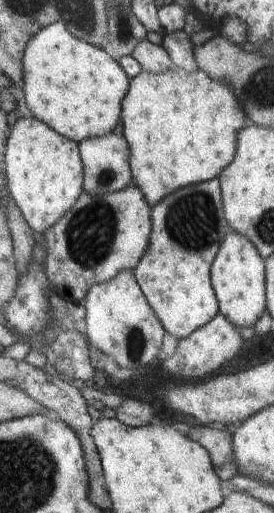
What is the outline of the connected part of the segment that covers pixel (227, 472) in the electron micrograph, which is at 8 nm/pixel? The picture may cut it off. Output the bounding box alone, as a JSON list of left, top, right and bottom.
[188,424,239,481]

